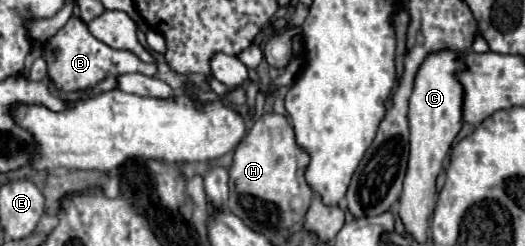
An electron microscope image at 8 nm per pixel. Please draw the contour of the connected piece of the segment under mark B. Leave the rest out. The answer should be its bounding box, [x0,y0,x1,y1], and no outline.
[43,17,157,99]

